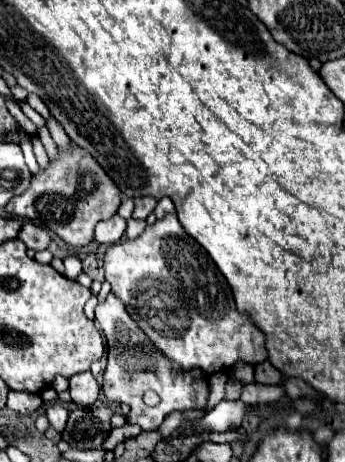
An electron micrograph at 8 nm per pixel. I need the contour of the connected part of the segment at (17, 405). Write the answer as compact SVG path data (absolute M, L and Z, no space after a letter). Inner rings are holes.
M18 391L8 393L8 407L20 415L32 415L42 405L44 405L44 401L38 393L26 393L26 391L24 393L18 393Z

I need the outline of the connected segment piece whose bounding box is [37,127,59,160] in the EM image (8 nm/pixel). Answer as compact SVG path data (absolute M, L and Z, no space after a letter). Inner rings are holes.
M46 127L37 129L37 134L39 135L49 159L54 160L59 150L57 145L54 143L48 129Z

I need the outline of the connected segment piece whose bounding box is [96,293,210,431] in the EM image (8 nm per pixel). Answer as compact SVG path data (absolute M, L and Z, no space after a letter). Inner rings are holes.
M108 293L108 297L96 305L96 321L100 323L100 329L104 331L108 343L108 365L104 371L102 391L110 401L130 405L128 423L136 423L144 431L154 431L172 411L188 411L188 409L204 411L206 399L210 395L208 375L202 369L184 371L180 365L166 359L158 351L158 347L152 341L148 341L148 335L128 315L124 303L114 293ZM146 389L152 389L160 395L160 405L148 407L142 401Z

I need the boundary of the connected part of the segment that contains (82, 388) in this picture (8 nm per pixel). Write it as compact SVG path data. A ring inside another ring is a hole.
M84 371L84 373L78 373L78 375L70 377L70 389L68 391L70 391L70 397L76 405L88 407L96 401L100 387L98 387L96 379L92 377L92 373Z

